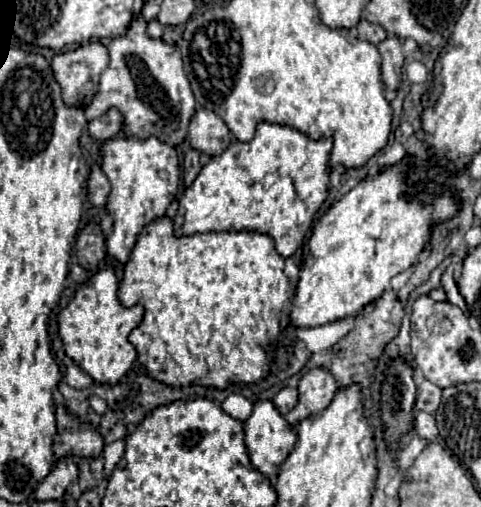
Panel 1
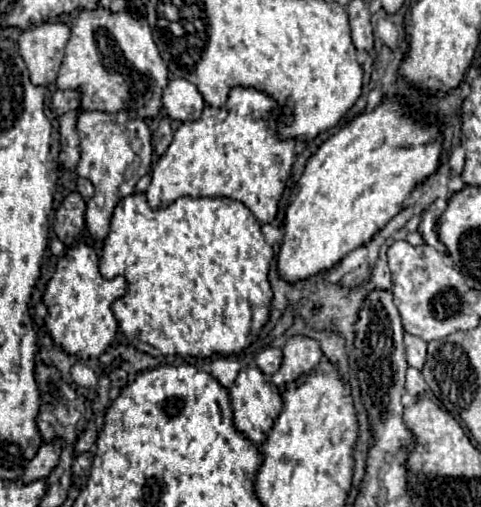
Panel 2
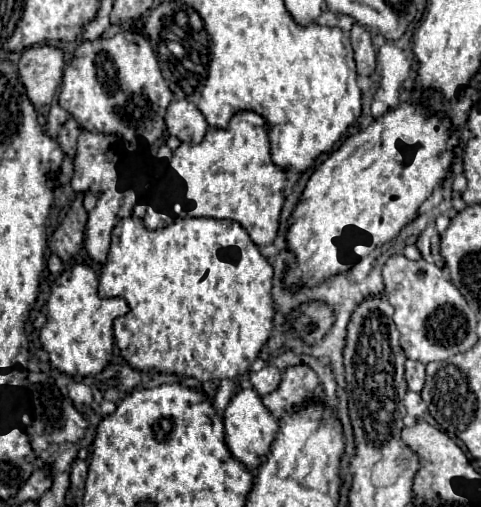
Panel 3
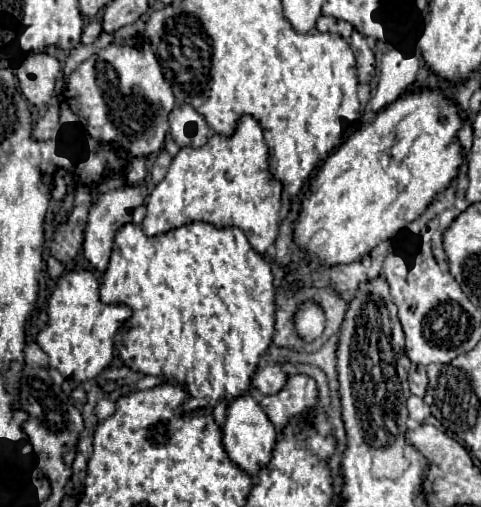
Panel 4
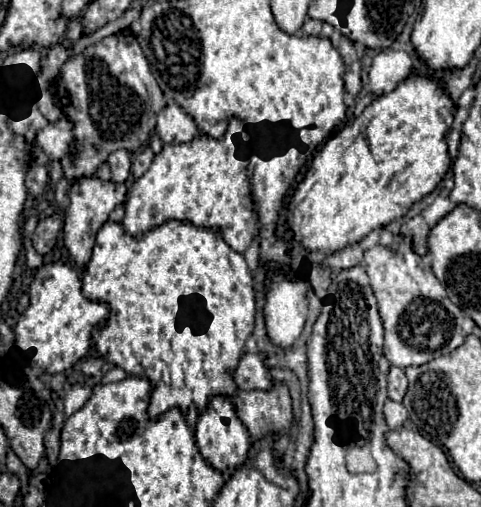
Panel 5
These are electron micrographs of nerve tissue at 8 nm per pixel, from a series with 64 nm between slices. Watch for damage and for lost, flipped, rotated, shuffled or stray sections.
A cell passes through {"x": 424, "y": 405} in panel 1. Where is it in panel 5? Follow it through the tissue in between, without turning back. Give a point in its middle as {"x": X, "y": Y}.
{"x": 397, "y": 385}

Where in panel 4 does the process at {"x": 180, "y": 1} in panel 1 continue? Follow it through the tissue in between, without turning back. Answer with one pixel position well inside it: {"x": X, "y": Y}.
{"x": 132, "y": 4}

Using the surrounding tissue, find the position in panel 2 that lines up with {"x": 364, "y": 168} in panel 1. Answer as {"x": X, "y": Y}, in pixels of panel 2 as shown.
{"x": 336, "y": 123}

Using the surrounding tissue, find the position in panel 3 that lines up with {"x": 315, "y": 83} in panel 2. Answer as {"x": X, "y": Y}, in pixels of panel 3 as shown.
{"x": 315, "y": 102}

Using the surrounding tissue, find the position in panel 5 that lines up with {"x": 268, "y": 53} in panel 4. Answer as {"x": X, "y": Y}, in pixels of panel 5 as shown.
{"x": 255, "y": 48}

